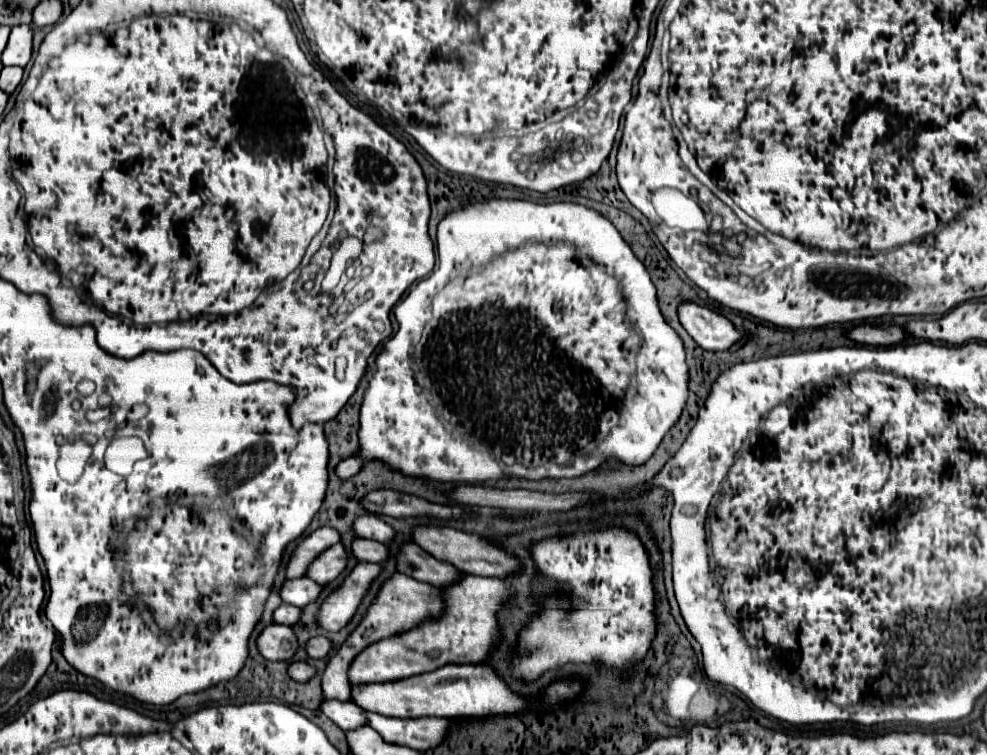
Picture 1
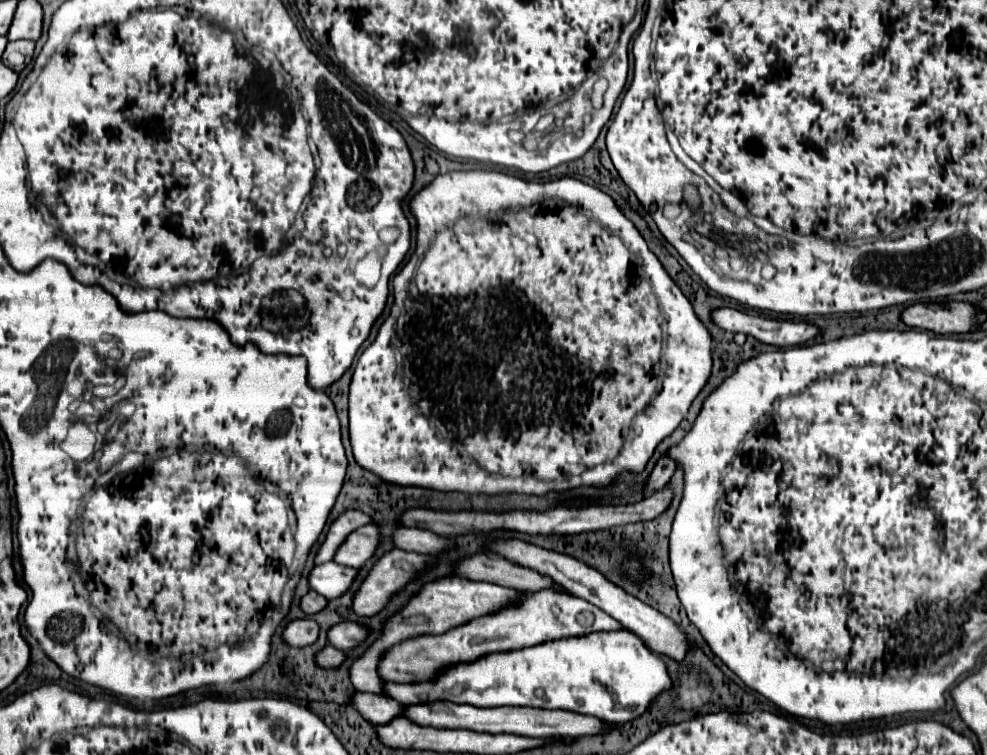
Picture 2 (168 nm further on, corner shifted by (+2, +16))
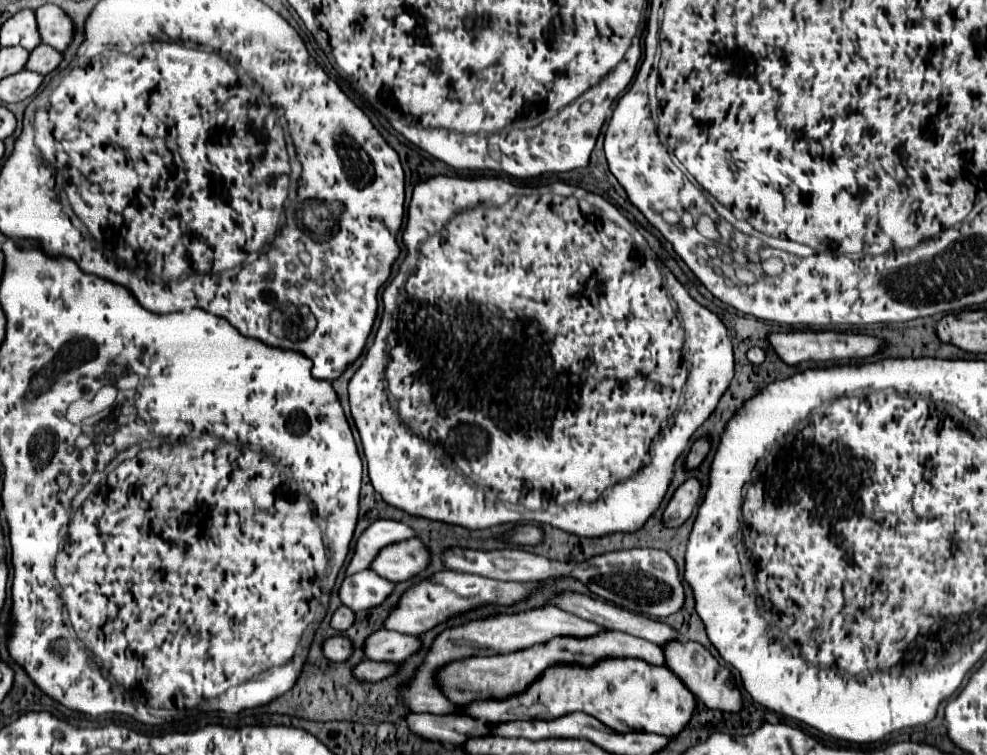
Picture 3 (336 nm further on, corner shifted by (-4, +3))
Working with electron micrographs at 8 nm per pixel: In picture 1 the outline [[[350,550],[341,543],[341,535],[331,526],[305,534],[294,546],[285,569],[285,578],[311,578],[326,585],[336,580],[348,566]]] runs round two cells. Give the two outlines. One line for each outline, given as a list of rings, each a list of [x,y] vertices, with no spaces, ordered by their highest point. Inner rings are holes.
[[[331,526],[317,528],[311,535],[305,534],[294,546],[285,569],[285,578],[292,580],[307,577],[311,561],[338,543],[341,543],[341,535]]]
[[[342,543],[331,546],[311,561],[311,565],[307,569],[307,578],[323,585],[336,580],[345,572],[349,555],[350,550]]]

